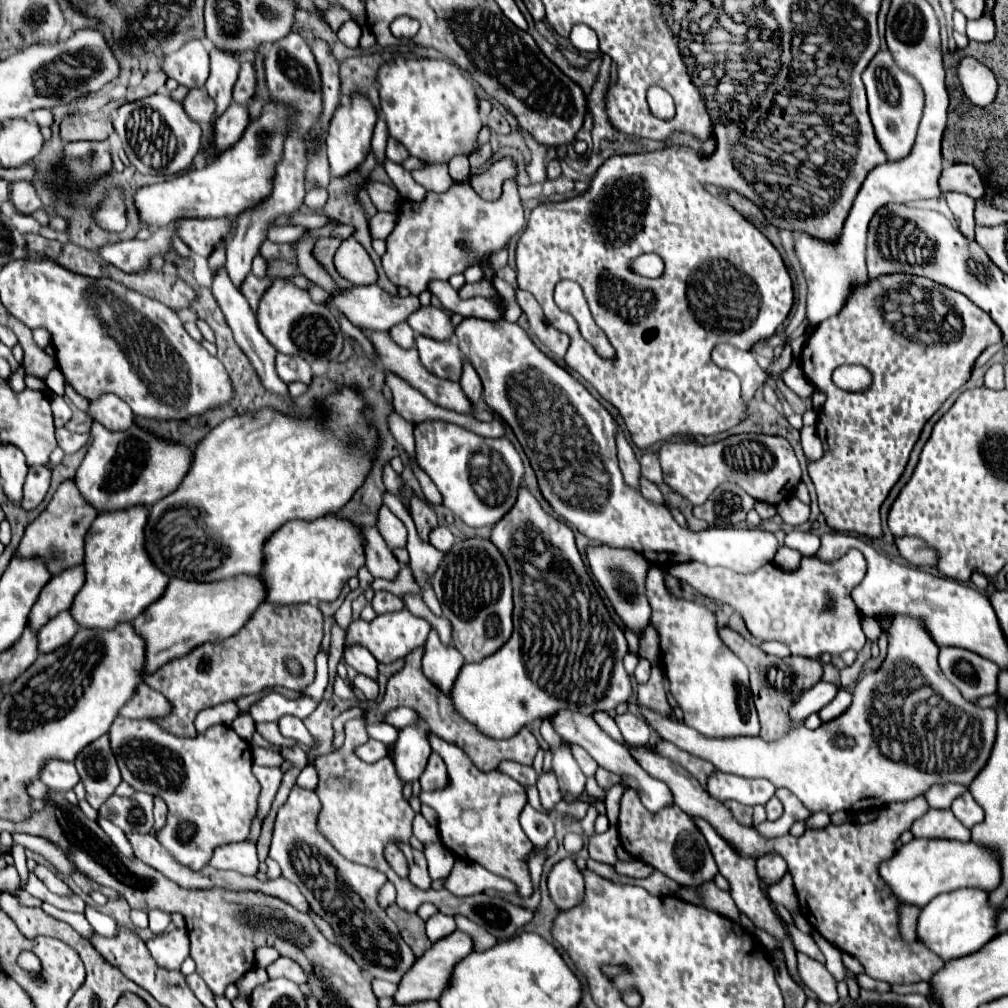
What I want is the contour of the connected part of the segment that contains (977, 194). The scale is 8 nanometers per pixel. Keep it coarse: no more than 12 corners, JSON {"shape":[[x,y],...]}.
{"shape":[[951,164],[941,172],[939,190],[977,200],[983,182],[971,164]]}

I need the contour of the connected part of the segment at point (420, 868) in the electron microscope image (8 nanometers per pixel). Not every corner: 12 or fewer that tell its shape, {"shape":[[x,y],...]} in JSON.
{"shape":[[409,844],[399,848],[409,862],[409,880],[421,890],[431,888],[423,852]]}

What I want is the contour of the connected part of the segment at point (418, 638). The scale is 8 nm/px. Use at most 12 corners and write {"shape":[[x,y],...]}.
{"shape":[[405,608],[373,622],[353,620],[347,644],[379,662],[405,658],[431,626]]}

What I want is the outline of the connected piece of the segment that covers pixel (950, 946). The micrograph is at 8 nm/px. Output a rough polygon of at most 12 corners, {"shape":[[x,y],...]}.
{"shape":[[987,894],[935,896],[917,940],[943,962],[973,954],[997,932]]}

